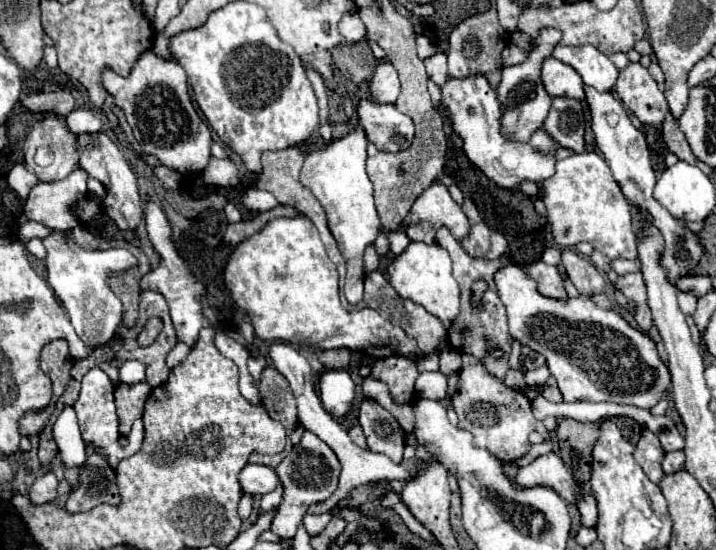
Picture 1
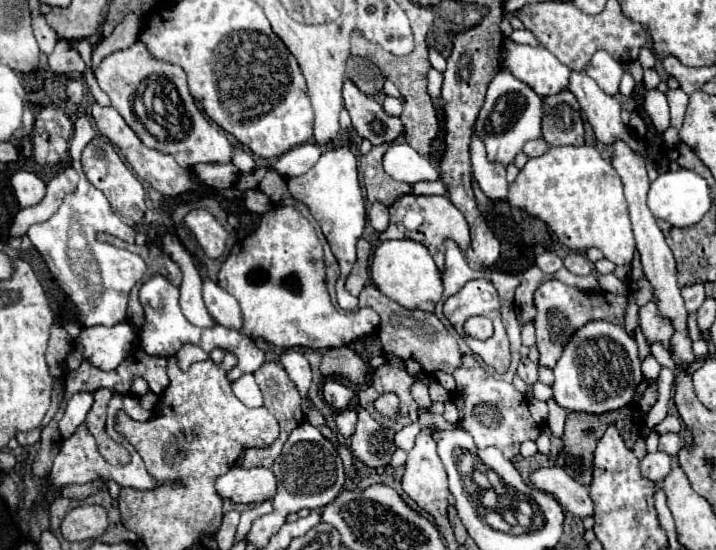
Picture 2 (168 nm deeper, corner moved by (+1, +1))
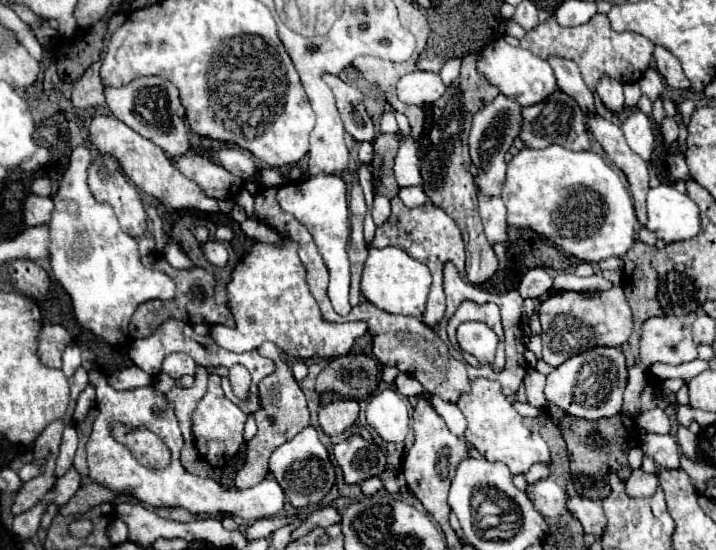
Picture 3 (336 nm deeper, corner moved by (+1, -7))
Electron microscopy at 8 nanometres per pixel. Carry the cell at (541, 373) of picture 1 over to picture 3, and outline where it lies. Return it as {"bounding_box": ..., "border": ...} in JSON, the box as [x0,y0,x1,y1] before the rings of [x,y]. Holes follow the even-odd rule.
{"bounding_box":[540,286,632,366],"border":[[[620,286],[608,292],[554,292],[540,306],[542,322],[542,360],[550,366],[560,366],[568,358],[590,348],[620,348],[632,332],[632,310]]]}

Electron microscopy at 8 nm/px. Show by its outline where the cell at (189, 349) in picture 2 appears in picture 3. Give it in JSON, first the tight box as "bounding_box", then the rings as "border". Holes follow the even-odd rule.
{"bounding_box":[168,368,208,440],"border":[[[196,368],[194,376],[196,376],[194,388],[172,388],[168,392],[168,398],[174,402],[176,414],[180,418],[180,428],[182,428],[184,440],[194,440],[192,414],[194,414],[194,408],[198,406],[198,400],[206,394],[206,384],[208,384],[206,368]]]}

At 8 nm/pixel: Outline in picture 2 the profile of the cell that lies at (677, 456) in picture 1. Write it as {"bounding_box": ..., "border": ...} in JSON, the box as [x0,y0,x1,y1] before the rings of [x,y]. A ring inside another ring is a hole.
{"bounding_box":[640,450,672,482],"border":[[[660,450],[654,454],[646,454],[646,458],[640,460],[642,476],[652,482],[662,482],[668,476],[670,468],[672,468],[672,456]]]}

